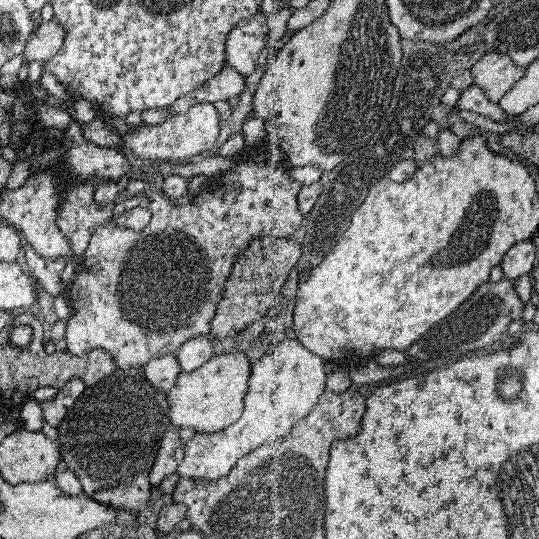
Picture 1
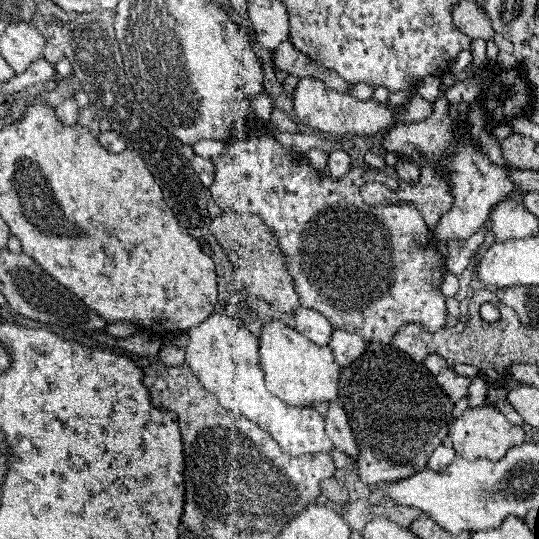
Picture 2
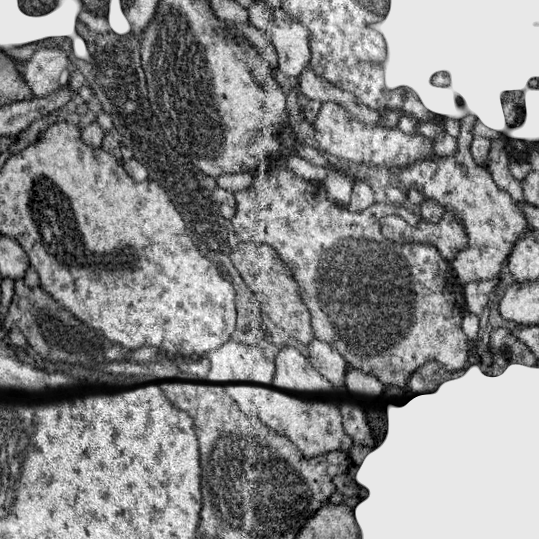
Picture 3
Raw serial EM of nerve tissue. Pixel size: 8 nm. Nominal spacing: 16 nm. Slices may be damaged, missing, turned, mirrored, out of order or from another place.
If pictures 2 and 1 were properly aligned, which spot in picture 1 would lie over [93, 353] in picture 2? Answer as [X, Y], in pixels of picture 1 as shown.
[415, 382]

